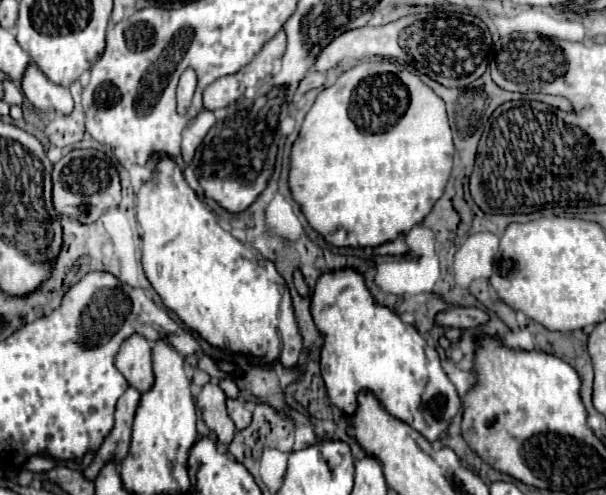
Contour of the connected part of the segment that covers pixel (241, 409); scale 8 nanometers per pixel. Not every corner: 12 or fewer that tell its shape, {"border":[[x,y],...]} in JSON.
{"border":[[228,399],[228,415],[236,429],[246,429],[252,413],[238,401]]}

